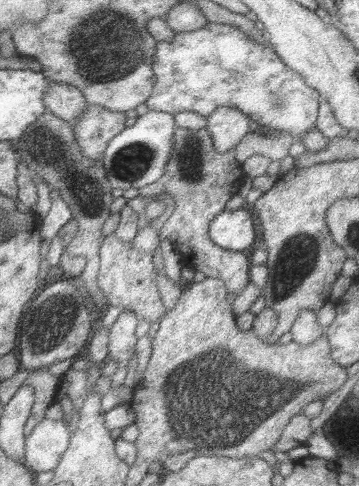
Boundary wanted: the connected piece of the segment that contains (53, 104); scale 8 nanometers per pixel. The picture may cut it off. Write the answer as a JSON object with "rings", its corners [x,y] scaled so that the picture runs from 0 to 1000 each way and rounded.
{"rings":[[[139,165],[139,181],[123,193],[123,222],[134,235],[178,247],[184,255],[201,255],[212,243],[234,239],[245,214],[217,181],[184,169]]]}

